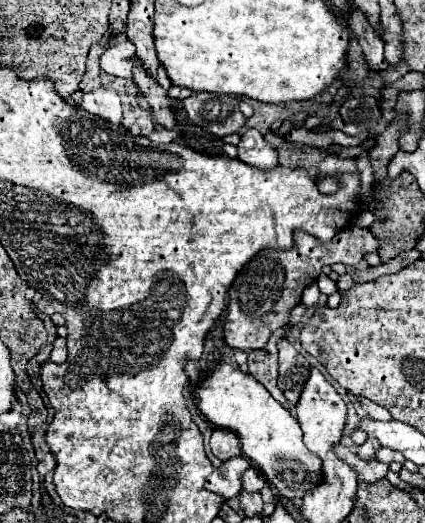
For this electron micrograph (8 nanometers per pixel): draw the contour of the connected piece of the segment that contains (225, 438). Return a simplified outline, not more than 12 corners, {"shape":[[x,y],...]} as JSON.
{"shape":[[214,430],[210,448],[222,462],[242,454],[238,436]]}

